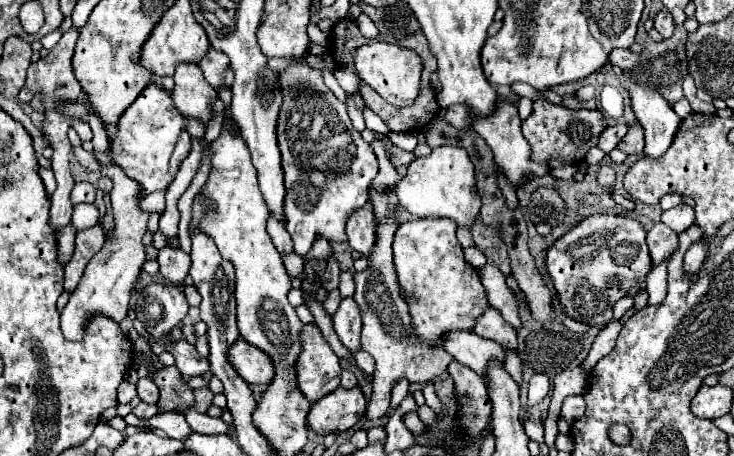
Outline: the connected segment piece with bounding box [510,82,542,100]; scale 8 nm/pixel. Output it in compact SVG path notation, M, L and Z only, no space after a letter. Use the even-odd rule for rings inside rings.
M516 82L516 84L512 84L510 88L512 88L512 92L518 94L518 96L528 96L528 98L534 98L534 100L540 100L540 98L542 98L540 94L536 94L536 88L532 88L532 86L528 86L528 84L522 84L522 82Z

